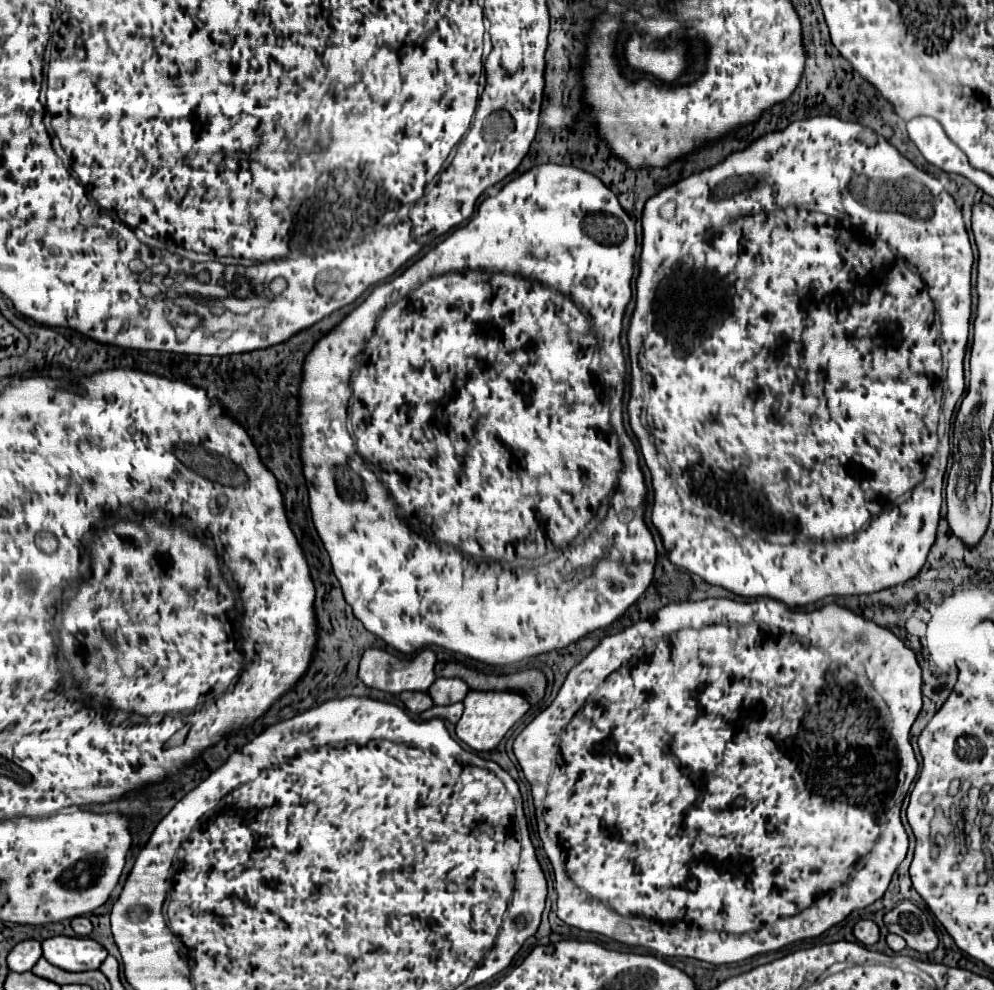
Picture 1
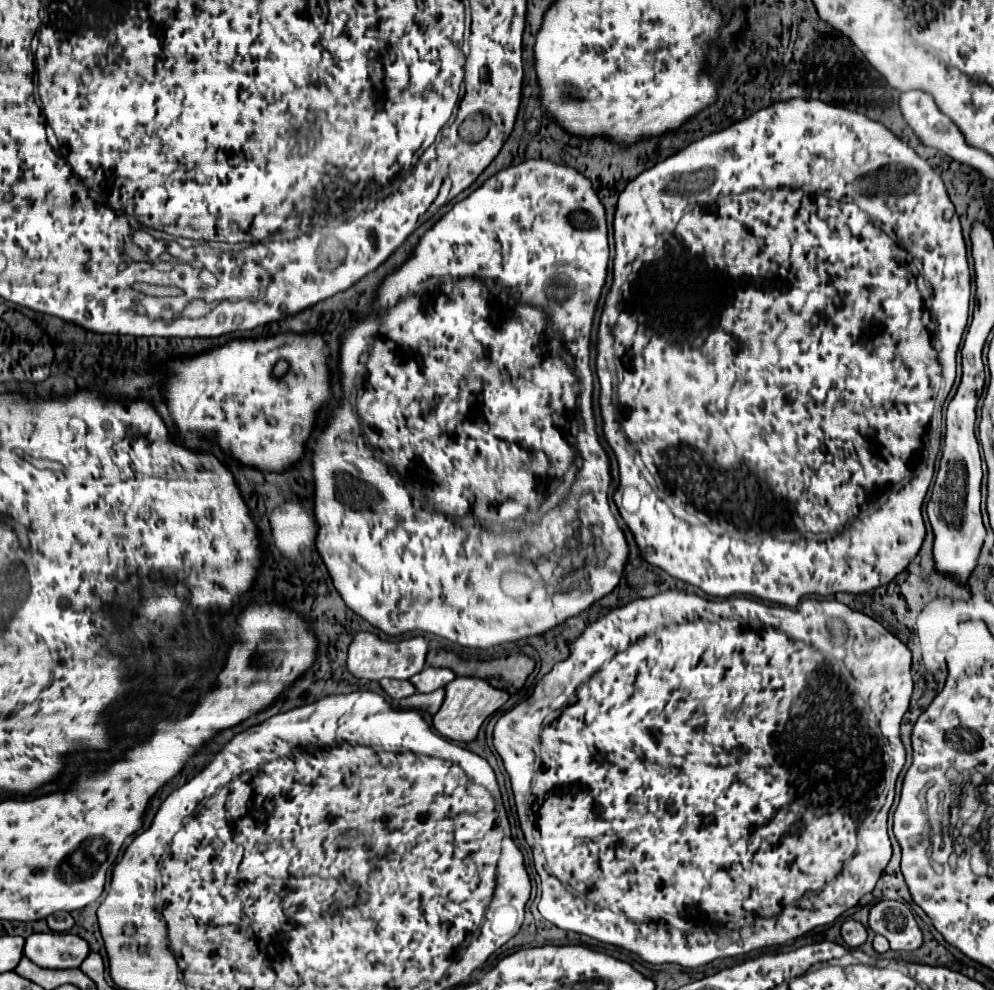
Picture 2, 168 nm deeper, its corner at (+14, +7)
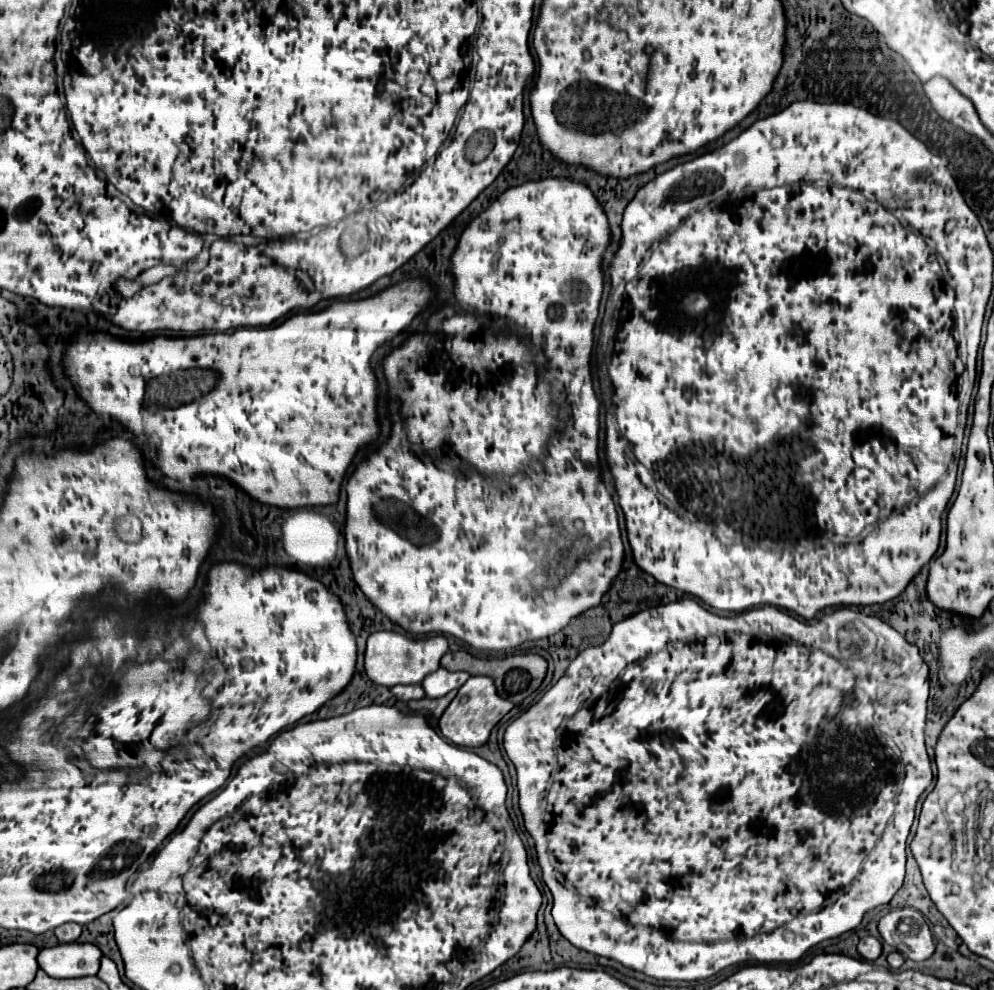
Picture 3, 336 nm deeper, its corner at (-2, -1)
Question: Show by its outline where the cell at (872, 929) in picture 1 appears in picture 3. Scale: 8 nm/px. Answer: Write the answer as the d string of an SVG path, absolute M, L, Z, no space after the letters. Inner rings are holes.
M864 936L864 938L858 942L858 952L860 952L860 956L862 956L864 960L874 962L874 960L882 954L882 944L880 944L876 938L872 938L872 936Z

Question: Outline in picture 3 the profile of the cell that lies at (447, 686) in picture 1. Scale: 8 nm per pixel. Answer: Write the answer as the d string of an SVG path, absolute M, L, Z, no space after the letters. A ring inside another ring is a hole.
M440 668L432 674L428 674L428 678L424 678L422 688L428 698L440 698L440 696L448 694L450 690L460 688L468 678L470 678L470 674L466 674L466 672L450 672L446 668Z

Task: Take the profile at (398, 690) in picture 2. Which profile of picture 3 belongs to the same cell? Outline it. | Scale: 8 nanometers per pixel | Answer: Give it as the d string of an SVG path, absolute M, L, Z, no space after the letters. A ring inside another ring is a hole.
M392 686L390 690L392 690L392 694L394 694L398 700L404 700L404 702L424 698L422 686Z

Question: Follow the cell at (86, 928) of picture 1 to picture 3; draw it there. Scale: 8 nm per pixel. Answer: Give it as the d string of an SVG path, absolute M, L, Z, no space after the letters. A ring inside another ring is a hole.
M64 924L64 926L58 926L54 930L58 942L62 942L62 944L64 942L76 942L78 936L80 936L80 932L82 932L82 928L78 924Z

